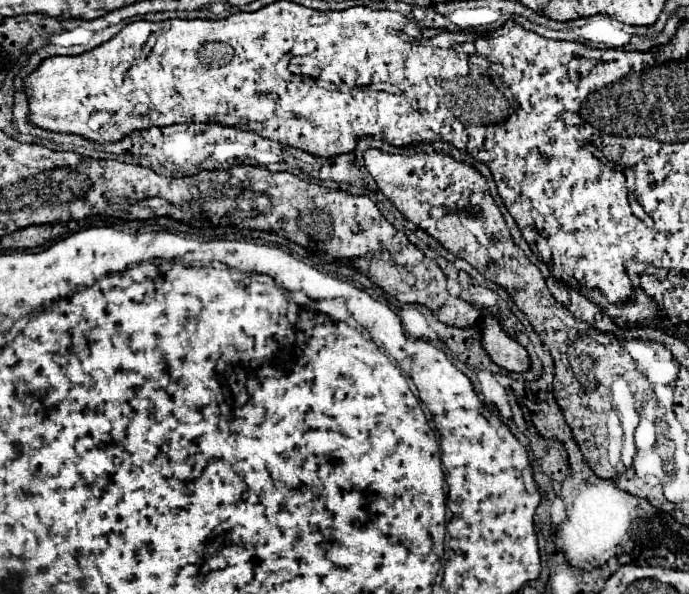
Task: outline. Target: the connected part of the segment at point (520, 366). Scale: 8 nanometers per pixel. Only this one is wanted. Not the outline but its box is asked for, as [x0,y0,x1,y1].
[482,313,530,373]

